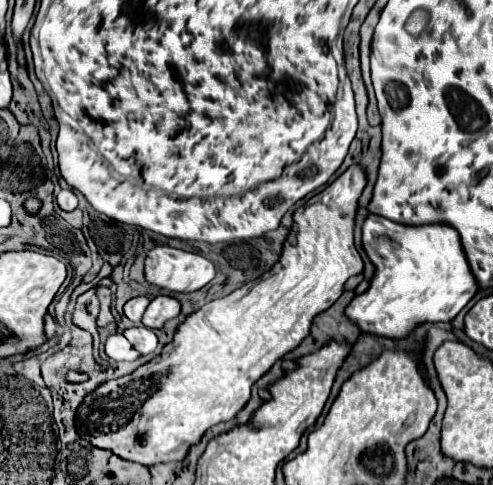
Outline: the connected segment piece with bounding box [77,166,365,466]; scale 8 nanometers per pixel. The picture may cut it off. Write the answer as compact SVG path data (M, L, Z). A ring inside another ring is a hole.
M351 166L325 190L311 196L305 206L297 208L293 214L293 228L283 244L279 262L261 278L251 280L229 296L213 300L191 312L177 328L173 342L169 342L159 356L123 378L101 384L93 394L89 394L77 412L79 436L125 460L153 466L159 462L181 462L189 448L201 440L207 428L233 420L251 398L251 386L267 374L279 358L301 344L301 340L309 334L311 320L341 296L345 280L363 272L363 260L353 246L357 200L363 188L363 168Z

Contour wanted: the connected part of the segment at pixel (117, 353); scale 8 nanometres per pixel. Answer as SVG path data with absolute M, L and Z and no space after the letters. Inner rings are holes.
M113 334L105 342L105 352L113 360L137 360L141 354L129 344L129 340L123 334Z

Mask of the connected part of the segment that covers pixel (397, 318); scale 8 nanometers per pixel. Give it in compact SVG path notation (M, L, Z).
M369 214L363 222L363 250L373 262L375 274L373 274L369 290L355 296L343 312L363 334L403 340L423 322L429 322L429 324L451 322L477 292L477 282L469 270L465 252L461 250L459 234L447 224L405 226L381 216Z

